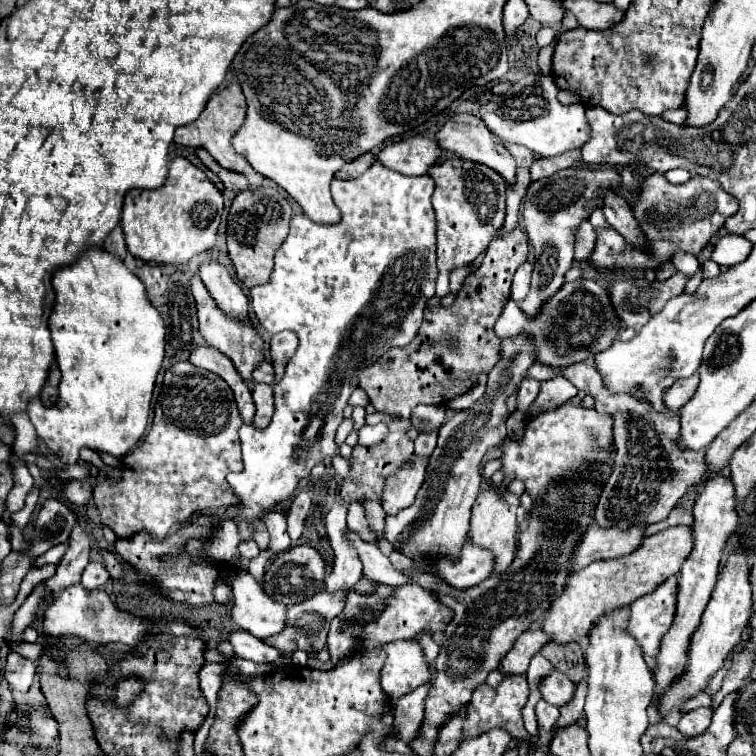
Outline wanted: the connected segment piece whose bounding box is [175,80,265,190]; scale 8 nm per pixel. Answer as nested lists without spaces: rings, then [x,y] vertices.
[[[233,80],[223,90],[211,94],[211,98],[207,100],[203,112],[199,114],[199,118],[195,122],[191,122],[187,126],[179,126],[175,130],[175,142],[181,144],[181,146],[205,148],[223,168],[247,176],[247,180],[251,184],[251,190],[259,190],[265,178],[261,174],[257,174],[253,170],[253,166],[241,154],[235,154],[235,150],[231,146],[231,138],[235,136],[235,130],[239,130],[239,126],[243,126],[243,118],[247,118],[247,100],[243,98],[243,90],[241,90],[239,82]]]

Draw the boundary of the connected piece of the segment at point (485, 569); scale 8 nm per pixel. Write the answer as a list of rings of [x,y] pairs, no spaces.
[[[465,544],[457,562],[441,560],[437,566],[439,576],[453,588],[471,588],[483,582],[493,570],[493,556],[473,544]]]

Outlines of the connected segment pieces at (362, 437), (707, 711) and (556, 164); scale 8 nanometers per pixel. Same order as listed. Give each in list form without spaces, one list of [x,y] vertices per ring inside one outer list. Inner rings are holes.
[[[377,424],[375,428],[363,426],[359,430],[359,444],[361,446],[373,446],[373,444],[379,444],[379,440],[383,440],[385,436],[387,436],[387,424]]]
[[[697,708],[697,710],[691,710],[691,712],[685,712],[677,724],[679,732],[693,738],[693,736],[699,736],[707,730],[707,726],[711,724],[711,714],[713,710],[711,708]]]
[[[567,150],[567,154],[559,154],[553,158],[537,158],[531,164],[531,180],[549,178],[559,170],[565,170],[567,166],[575,166],[579,160],[581,160],[581,150]]]

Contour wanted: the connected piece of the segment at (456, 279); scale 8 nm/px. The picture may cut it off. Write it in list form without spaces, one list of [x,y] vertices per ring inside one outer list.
[[[471,264],[461,266],[461,268],[457,268],[457,270],[451,270],[449,280],[451,280],[451,292],[453,292],[453,294],[455,294],[455,292],[461,288],[463,280],[465,280],[465,278],[467,278],[471,272],[473,272],[473,266],[471,266]]]

